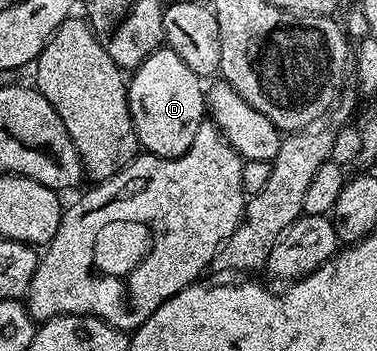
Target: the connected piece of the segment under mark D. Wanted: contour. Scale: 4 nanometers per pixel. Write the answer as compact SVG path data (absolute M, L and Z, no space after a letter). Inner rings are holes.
M165 45L151 53L139 67L133 68L126 89L130 116L138 142L149 154L175 159L188 153L196 138L196 129L200 129L208 111L202 83L199 75L192 73L173 49Z

